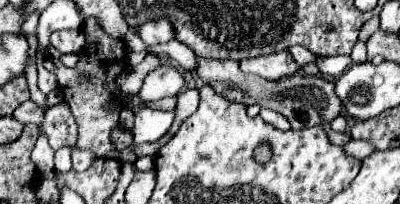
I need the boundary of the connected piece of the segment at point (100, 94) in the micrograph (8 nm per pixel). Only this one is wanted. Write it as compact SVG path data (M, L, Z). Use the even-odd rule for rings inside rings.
M87 20L85 34L87 34L87 46L85 46L85 52L81 54L81 58L79 58L75 68L65 68L55 58L53 60L47 58L43 62L43 66L57 76L59 88L61 88L61 92L65 96L65 102L71 106L71 112L73 112L73 116L77 120L77 126L79 126L77 146L79 148L91 148L91 150L95 150L97 156L107 156L113 150L111 128L115 126L119 116L117 116L117 112L107 112L101 106L107 104L107 102L115 102L119 106L125 104L127 94L123 94L119 90L119 86L115 84L115 78L121 74L121 70L127 68L127 62L125 62L125 56L123 58L115 58L115 60L101 60L101 44L111 44L113 38L107 32L103 32L95 20ZM105 38L109 38L109 40L105 40ZM81 74L87 76L85 82L79 80Z

